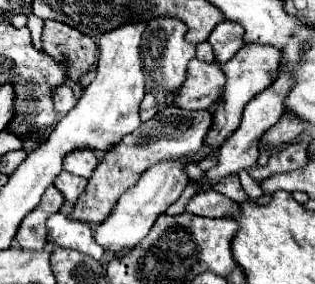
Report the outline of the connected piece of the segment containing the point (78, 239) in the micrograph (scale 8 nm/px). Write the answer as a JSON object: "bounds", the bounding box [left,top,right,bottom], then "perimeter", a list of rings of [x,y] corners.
{"bounds":[46,211,104,259],"perimeter":[[[62,211],[48,217],[46,229],[48,229],[48,243],[52,243],[52,245],[76,249],[92,259],[100,259],[104,253],[102,247],[98,247],[98,243],[94,243],[92,225],[78,221],[78,219],[70,219]]]}

